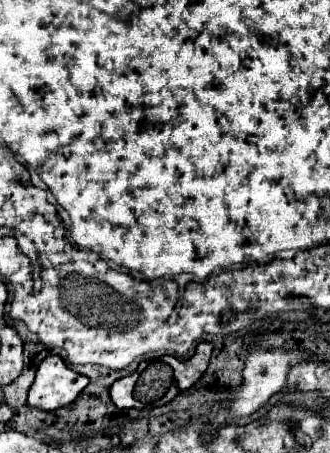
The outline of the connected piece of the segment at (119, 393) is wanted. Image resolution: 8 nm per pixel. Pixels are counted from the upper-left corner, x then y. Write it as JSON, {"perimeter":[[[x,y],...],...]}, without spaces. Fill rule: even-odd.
{"perimeter":[[[132,373],[110,385],[110,397],[118,409],[146,409],[146,405],[134,397],[136,381],[138,381],[138,373]]]}

